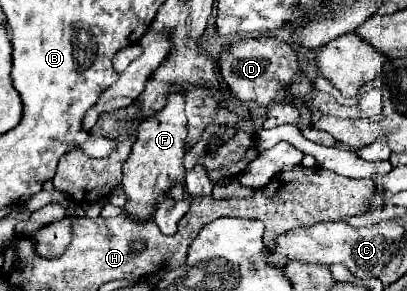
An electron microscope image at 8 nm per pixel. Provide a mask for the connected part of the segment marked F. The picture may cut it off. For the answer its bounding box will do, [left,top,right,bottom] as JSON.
[124,90,186,218]

